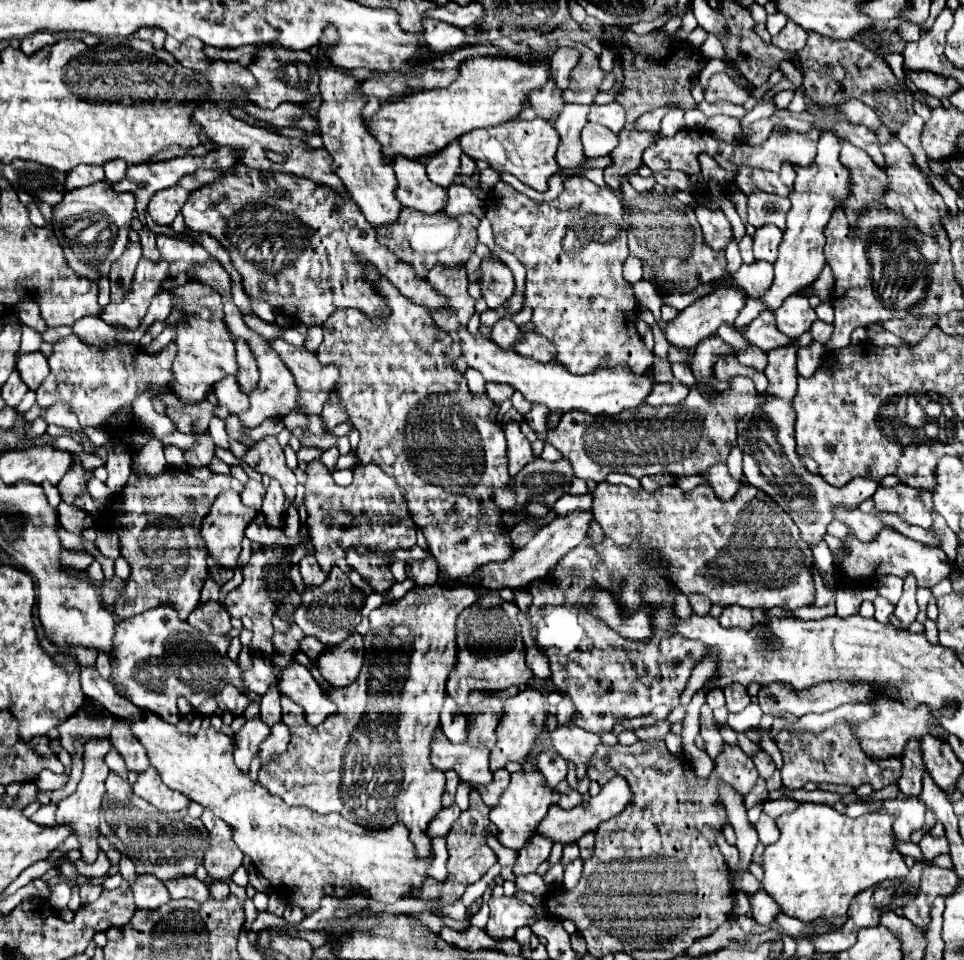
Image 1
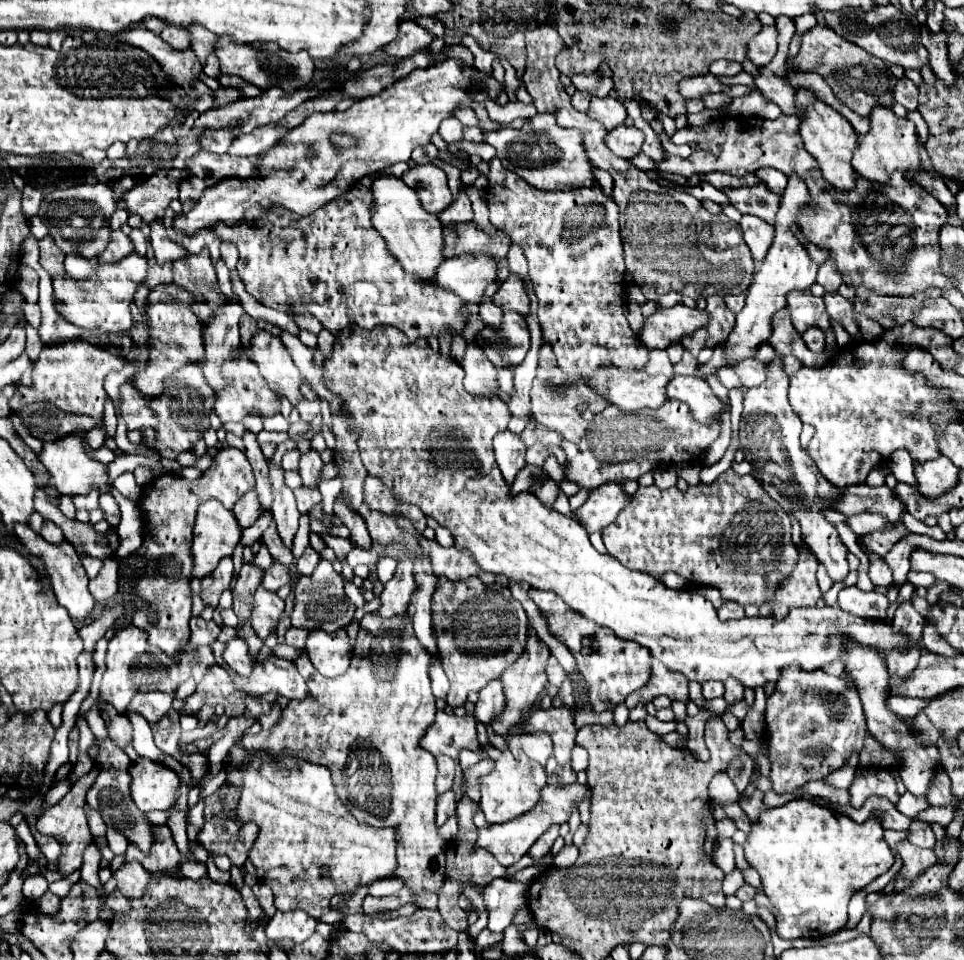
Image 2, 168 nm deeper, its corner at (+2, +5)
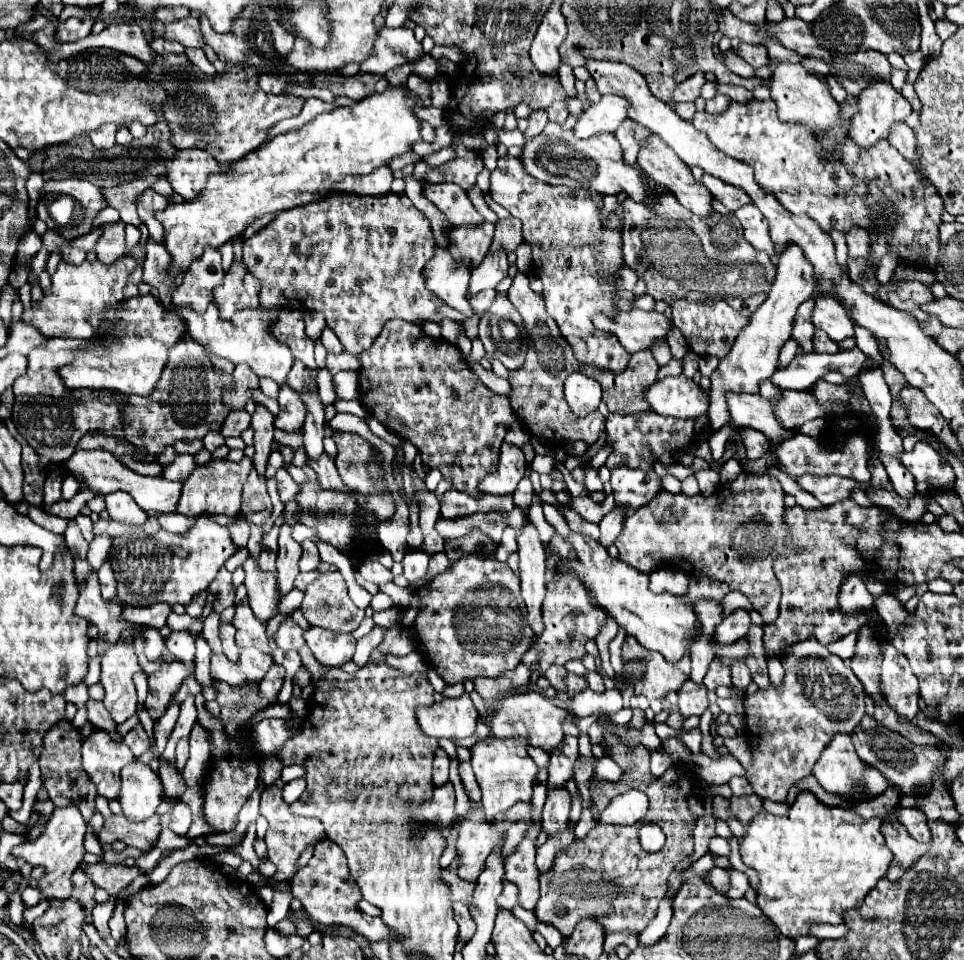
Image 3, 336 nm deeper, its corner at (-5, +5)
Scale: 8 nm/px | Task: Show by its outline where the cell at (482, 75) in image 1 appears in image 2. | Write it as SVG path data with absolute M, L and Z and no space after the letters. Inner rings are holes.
M447 59L427 69L415 69L407 77L391 83L379 95L357 99L343 113L313 113L303 125L287 131L269 151L259 155L261 161L255 167L257 175L253 179L265 181L265 185L245 189L241 179L237 183L239 187L219 187L217 183L203 191L189 213L175 213L173 227L183 235L195 235L217 221L235 225L245 219L245 211L253 205L265 211L275 207L277 211L287 209L297 215L311 215L317 207L343 195L345 189L359 179L375 175L397 161L409 161L413 149L427 145L431 135L439 129L439 123L451 117L457 105L471 105L471 101L485 103L485 89L479 87L481 83L487 85L487 95L497 101L499 83L491 75L469 65L459 67L457 59ZM331 133L351 135L355 145L351 149L339 149L333 145Z

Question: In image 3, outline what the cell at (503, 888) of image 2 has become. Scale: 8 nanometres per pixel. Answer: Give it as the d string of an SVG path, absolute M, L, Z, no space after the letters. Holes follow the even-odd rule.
M504 881L504 891L498 897L498 907L512 911L516 905L518 905L518 887L510 881Z

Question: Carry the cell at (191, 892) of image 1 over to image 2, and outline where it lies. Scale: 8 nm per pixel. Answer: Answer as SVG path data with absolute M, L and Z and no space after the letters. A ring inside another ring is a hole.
M153 825L153 837L155 837L155 841L153 841L149 855L141 853L135 845L131 845L129 859L135 859L143 865L149 865L149 873L165 869L167 873L175 875L175 869L181 863L181 855L177 851L177 845L175 845L175 839L173 839L169 827L167 825Z

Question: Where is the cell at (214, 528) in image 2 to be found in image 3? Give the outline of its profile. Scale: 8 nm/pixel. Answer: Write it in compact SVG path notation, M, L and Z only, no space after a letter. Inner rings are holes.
M200 515L194 527L184 535L174 535L160 529L156 535L132 539L128 543L116 543L110 551L110 563L118 579L118 599L128 605L152 605L152 603L180 603L188 605L192 597L212 583L220 567L234 555L234 545L226 525L212 521L208 515Z

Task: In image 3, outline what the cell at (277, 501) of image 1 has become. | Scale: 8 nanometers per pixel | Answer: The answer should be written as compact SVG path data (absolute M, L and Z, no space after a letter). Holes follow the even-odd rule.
M256 405L256 411L252 415L252 429L254 429L254 447L256 447L254 469L258 471L258 475L264 475L266 461L274 441L274 417L266 407Z

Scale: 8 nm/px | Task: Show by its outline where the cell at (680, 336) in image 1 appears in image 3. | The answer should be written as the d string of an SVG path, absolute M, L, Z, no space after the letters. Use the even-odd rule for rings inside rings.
M634 309L630 313L620 311L616 319L610 319L608 315L594 315L592 321L600 331L616 335L628 353L652 349L654 341L666 339L672 327L664 313L642 309Z

